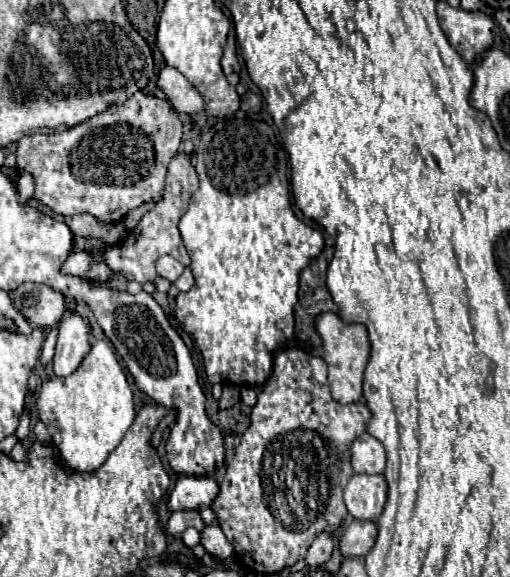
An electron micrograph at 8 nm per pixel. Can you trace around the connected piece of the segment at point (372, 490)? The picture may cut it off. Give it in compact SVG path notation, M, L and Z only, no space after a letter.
M353 474L345 486L345 504L353 518L375 522L385 506L387 482L383 474Z

